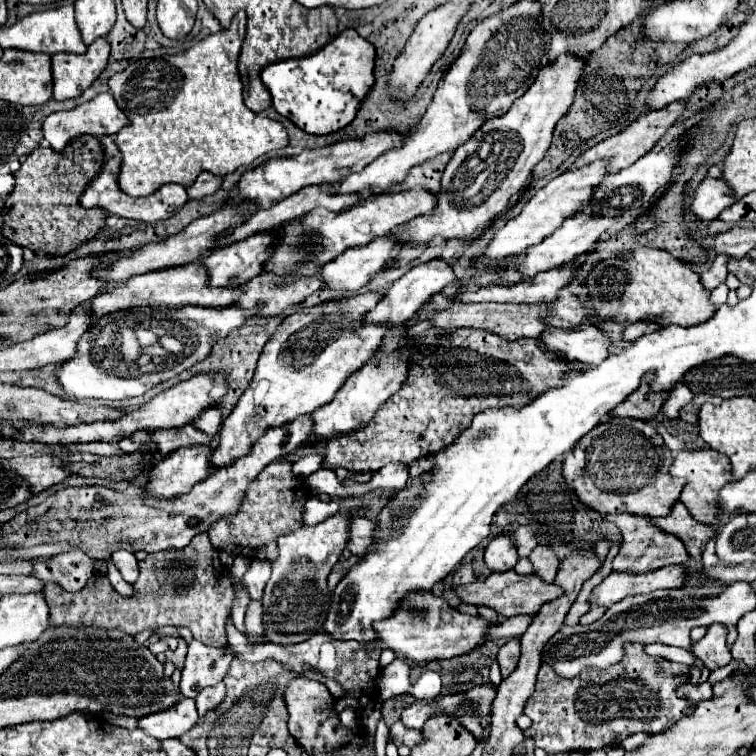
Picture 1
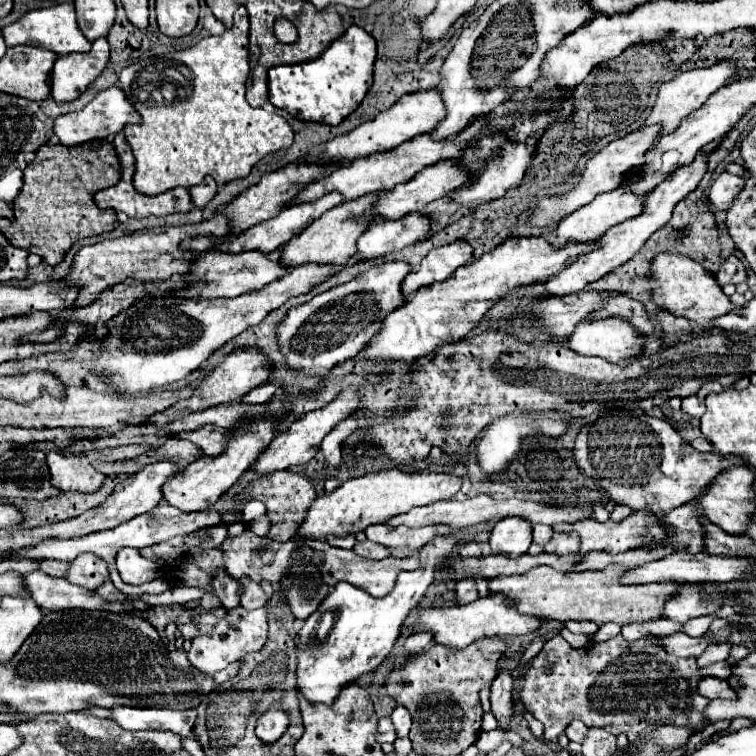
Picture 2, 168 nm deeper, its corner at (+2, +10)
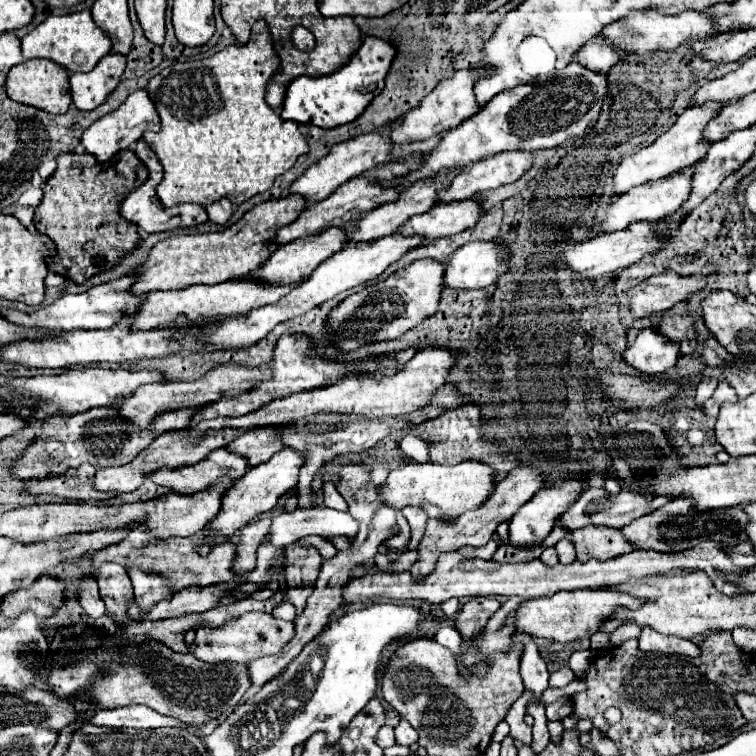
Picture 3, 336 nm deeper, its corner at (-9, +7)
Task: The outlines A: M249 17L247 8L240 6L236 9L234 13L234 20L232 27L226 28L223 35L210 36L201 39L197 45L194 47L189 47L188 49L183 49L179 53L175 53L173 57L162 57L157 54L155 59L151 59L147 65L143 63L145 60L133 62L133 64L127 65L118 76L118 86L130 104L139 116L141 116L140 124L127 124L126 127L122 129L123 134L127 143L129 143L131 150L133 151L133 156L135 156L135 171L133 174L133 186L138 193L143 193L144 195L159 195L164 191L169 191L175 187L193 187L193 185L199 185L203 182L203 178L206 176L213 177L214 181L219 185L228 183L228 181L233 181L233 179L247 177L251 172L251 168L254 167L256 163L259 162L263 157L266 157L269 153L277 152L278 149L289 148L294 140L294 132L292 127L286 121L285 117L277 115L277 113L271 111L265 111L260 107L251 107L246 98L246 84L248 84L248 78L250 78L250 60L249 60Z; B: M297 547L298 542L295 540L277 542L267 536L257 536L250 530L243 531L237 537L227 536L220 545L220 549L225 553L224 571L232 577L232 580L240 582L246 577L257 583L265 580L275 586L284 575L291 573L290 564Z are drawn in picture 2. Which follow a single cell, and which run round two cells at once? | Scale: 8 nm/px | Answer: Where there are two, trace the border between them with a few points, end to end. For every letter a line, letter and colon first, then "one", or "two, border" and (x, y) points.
A: one
B: one

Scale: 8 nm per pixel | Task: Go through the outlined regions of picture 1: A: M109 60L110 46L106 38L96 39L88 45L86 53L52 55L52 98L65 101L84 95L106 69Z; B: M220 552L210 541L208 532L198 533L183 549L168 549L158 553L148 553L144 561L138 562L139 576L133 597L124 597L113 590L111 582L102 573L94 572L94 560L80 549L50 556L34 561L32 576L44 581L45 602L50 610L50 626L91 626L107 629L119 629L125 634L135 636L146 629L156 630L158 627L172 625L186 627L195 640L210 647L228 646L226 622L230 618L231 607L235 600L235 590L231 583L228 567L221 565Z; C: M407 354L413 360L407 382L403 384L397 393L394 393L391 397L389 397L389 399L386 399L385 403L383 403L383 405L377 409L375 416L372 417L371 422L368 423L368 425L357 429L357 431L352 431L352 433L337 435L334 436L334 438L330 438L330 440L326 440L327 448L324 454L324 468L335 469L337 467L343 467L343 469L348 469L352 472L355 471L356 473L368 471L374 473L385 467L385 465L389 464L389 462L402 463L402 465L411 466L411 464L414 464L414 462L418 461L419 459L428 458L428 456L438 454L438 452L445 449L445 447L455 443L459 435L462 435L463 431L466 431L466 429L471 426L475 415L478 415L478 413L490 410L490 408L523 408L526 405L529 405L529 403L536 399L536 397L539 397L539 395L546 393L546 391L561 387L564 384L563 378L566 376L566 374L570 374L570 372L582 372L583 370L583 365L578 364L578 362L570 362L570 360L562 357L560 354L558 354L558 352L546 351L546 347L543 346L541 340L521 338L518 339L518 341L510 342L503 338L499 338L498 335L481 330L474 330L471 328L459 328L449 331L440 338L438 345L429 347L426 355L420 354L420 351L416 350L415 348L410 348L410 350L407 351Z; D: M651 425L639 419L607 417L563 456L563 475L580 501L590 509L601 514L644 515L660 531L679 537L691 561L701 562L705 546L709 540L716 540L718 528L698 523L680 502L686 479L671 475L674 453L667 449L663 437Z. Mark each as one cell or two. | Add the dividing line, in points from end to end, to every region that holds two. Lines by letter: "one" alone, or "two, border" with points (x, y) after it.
A: one
B: two, border (94, 572), (86, 584), (78, 591), (65, 590), (56, 582), (49, 581), (44, 583)
C: one
D: two, border (679, 502), (668, 514), (650, 518)

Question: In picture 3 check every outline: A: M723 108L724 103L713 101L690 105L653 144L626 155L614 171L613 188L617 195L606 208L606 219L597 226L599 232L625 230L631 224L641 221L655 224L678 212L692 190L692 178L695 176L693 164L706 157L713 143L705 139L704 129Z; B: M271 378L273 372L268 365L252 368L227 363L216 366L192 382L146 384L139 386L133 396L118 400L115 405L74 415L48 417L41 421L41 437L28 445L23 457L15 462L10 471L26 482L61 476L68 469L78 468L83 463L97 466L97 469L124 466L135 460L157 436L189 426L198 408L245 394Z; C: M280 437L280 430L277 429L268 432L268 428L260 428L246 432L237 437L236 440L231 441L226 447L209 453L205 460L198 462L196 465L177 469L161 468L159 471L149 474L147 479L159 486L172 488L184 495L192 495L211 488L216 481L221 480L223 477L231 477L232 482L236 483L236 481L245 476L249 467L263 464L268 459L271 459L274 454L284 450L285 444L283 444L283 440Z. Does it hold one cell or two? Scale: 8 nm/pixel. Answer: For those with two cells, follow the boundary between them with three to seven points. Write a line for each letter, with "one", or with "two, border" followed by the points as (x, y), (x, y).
A: two, border (692, 166), (681, 167), (669, 175), (647, 181), (641, 185), (635, 185), (617, 195)
B: two, border (115, 405), (124, 418), (140, 427), (145, 427), (164, 411), (183, 407), (197, 408)
C: two, border (226, 446), (229, 450), (241, 454), (247, 460), (249, 466)

